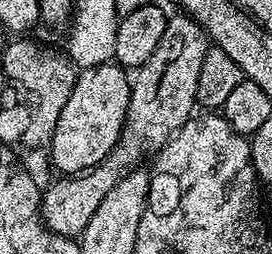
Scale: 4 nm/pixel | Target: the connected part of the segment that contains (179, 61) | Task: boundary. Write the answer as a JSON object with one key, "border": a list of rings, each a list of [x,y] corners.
{"border":[[[179,16],[167,18],[161,42],[131,78],[132,94],[124,120],[124,130],[120,132],[110,155],[87,173],[61,176],[61,181],[56,181],[49,189],[43,190],[40,218],[44,221],[44,226],[59,237],[79,238],[90,223],[94,211],[98,211],[98,203],[106,199],[107,192],[112,191],[126,174],[135,170],[139,166],[136,164],[147,153],[152,155],[159,151],[187,123],[188,118],[193,116],[195,109],[192,108],[197,108],[198,105],[198,71],[202,71],[202,59],[206,59],[210,42],[204,29],[194,18]]]}

